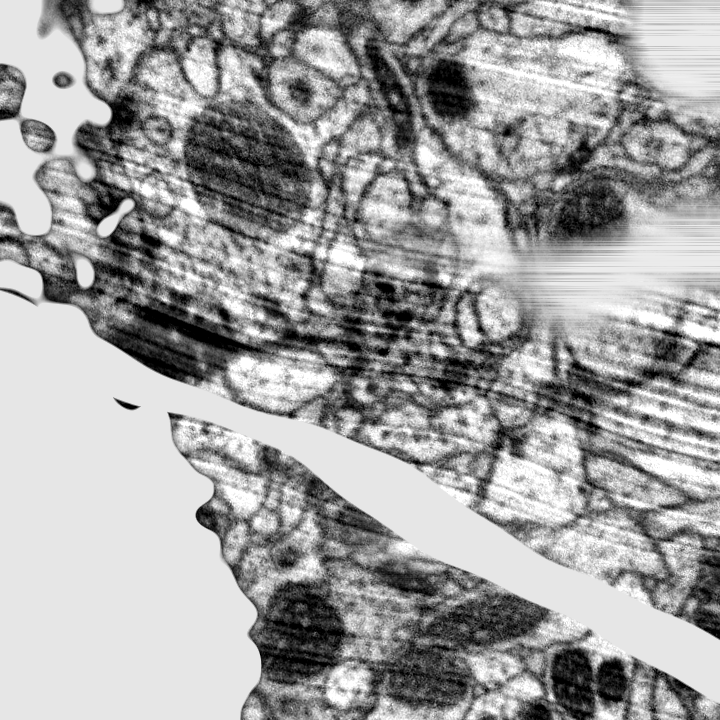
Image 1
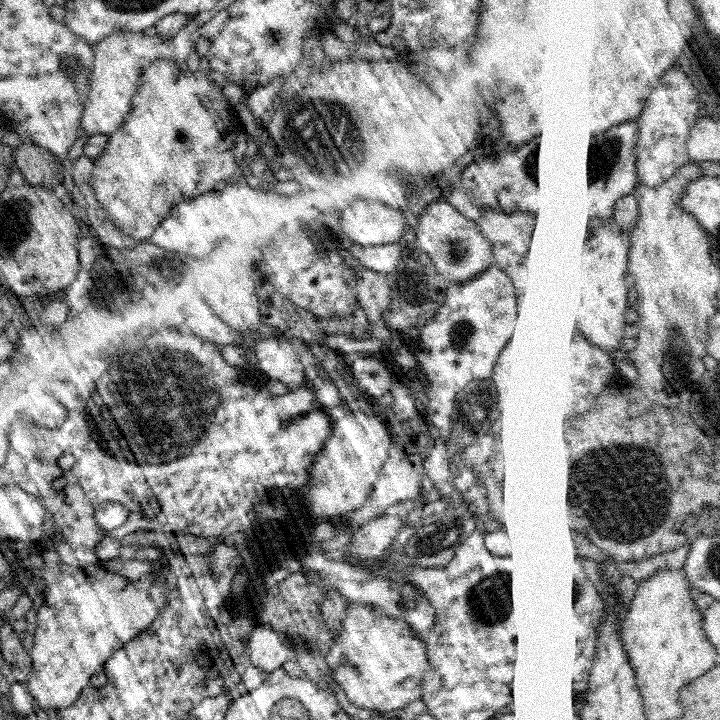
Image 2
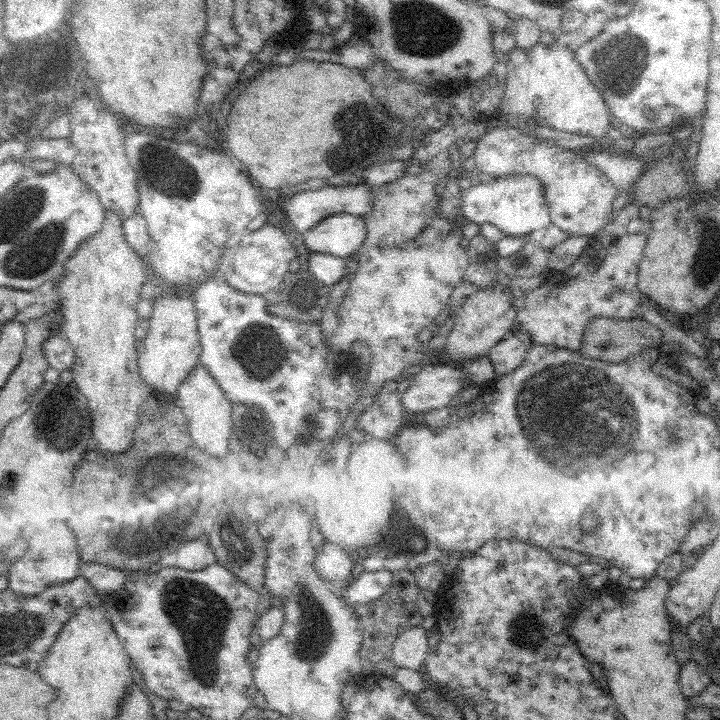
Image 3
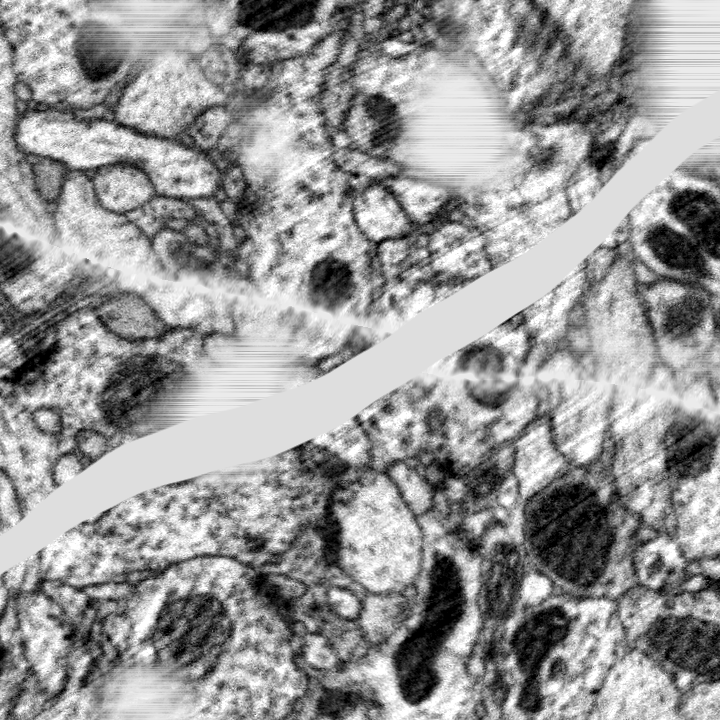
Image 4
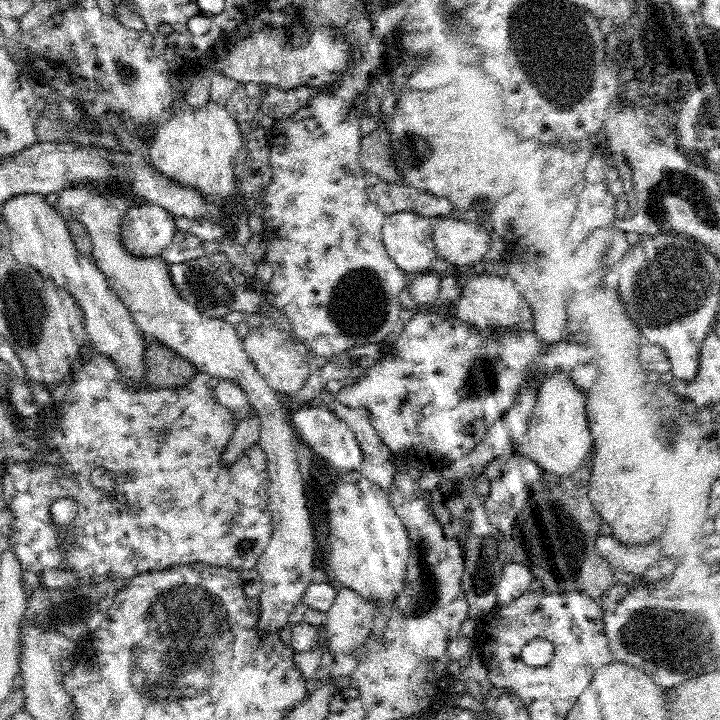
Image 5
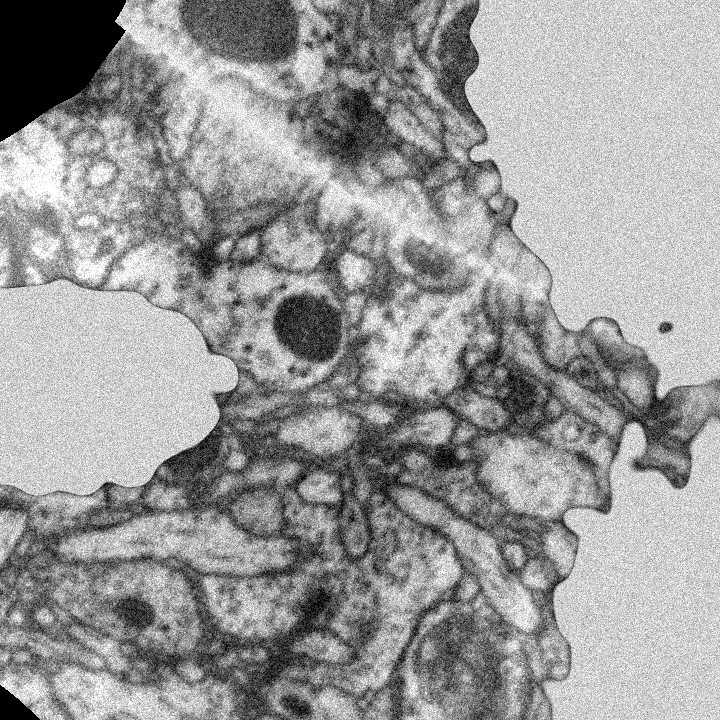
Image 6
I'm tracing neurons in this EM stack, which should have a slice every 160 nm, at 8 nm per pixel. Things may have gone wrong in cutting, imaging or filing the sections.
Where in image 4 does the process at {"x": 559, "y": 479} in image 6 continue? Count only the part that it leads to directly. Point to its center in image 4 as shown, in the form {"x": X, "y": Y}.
{"x": 381, "y": 544}

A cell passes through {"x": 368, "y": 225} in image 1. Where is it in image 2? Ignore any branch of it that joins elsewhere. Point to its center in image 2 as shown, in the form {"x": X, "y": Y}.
{"x": 229, "y": 288}

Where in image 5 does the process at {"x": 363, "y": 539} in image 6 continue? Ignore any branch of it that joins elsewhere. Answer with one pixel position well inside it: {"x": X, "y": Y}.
{"x": 246, "y": 434}

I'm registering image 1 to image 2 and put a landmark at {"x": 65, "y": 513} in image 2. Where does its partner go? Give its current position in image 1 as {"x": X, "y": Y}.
{"x": 118, "y": 117}

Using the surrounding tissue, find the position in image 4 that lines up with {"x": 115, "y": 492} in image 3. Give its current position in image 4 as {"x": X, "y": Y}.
{"x": 636, "y": 508}

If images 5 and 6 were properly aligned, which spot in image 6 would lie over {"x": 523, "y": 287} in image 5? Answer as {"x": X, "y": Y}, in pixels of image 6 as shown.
{"x": 381, "y": 181}

